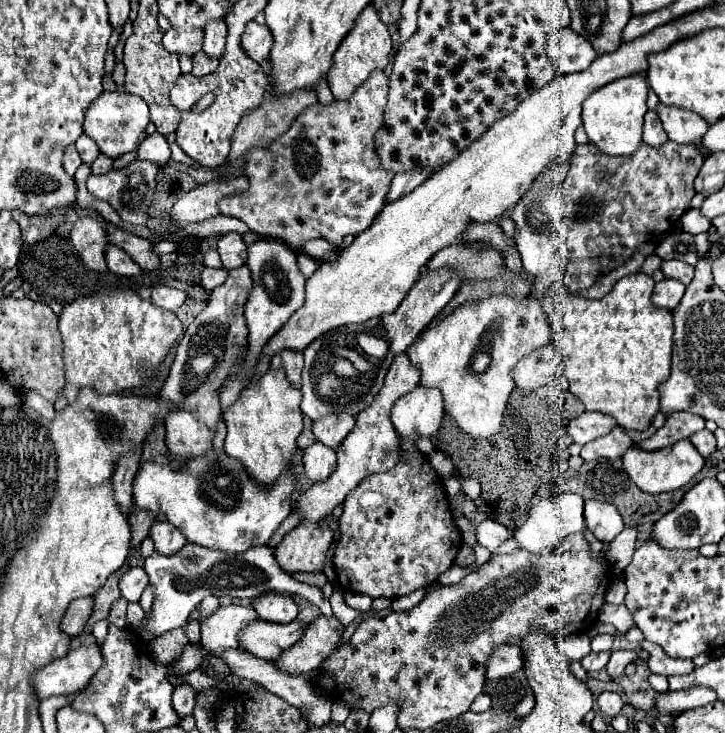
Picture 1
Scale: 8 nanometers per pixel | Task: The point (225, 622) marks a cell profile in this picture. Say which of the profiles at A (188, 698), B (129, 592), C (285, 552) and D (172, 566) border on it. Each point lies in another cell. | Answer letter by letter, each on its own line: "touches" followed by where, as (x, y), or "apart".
A: apart
B: apart
C: apart
D: touches (200, 633)

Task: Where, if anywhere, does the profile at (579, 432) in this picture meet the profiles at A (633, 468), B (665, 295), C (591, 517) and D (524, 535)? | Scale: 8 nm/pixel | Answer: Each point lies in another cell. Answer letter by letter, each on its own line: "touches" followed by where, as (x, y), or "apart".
A: apart
B: apart
C: apart
D: apart

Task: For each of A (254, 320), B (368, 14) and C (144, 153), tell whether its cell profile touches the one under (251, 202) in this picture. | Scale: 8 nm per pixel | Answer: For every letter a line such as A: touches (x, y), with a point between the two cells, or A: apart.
A: touches (282, 242)
B: touches (358, 86)
C: apart

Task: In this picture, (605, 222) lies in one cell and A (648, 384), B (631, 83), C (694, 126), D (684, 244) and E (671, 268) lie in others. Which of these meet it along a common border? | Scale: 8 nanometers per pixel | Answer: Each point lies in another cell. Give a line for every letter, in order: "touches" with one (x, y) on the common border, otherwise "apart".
A: touches (569, 289)
B: touches (609, 153)
C: touches (682, 143)
D: touches (665, 234)
E: apart

